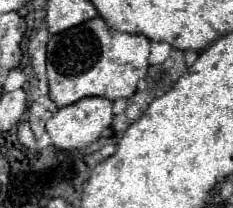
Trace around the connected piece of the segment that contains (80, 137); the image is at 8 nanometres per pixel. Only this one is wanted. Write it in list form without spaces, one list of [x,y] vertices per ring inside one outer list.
[[[90,96],[60,108],[48,122],[46,132],[56,148],[86,148],[96,142],[112,124],[112,102],[108,98]]]

